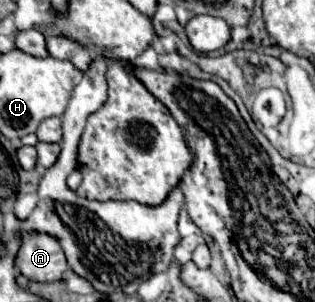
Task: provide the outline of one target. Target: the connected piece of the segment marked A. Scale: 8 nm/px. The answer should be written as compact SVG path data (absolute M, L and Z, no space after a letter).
M22 233L22 247L16 255L16 267L34 281L58 281L68 269L60 243L50 235Z

